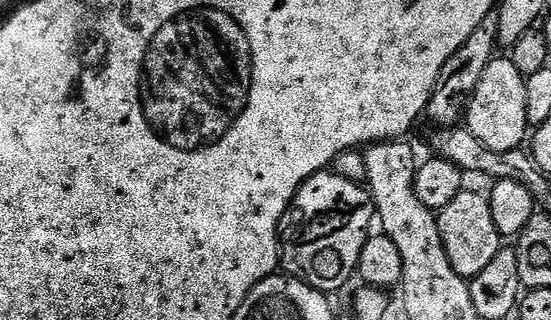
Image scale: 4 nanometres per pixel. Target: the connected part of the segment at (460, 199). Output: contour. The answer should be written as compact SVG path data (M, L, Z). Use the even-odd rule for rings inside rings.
M465 189L449 201L437 215L441 241L445 245L445 253L449 257L449 265L465 280L471 280L486 269L489 261L497 257L497 253L504 246L504 236L499 234L497 225L493 225L493 209L491 200L479 191Z

